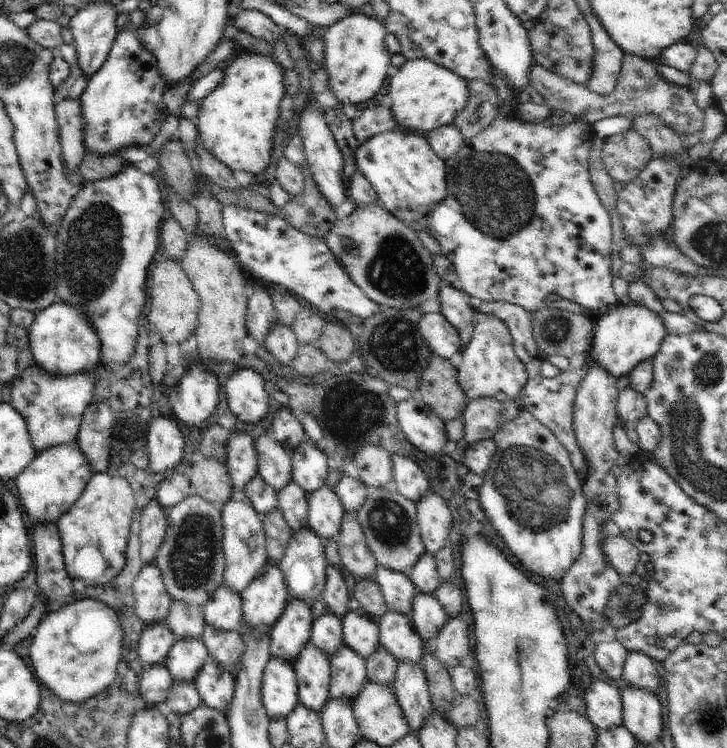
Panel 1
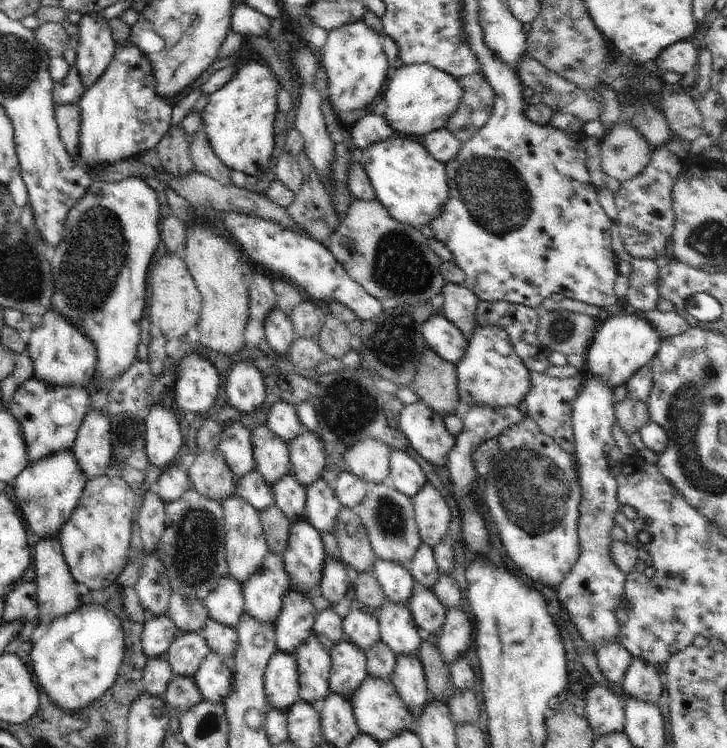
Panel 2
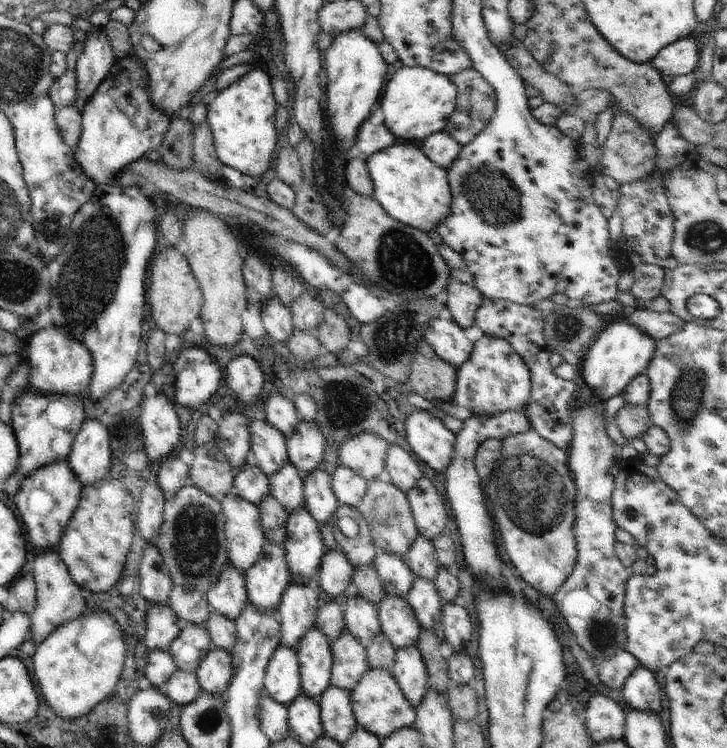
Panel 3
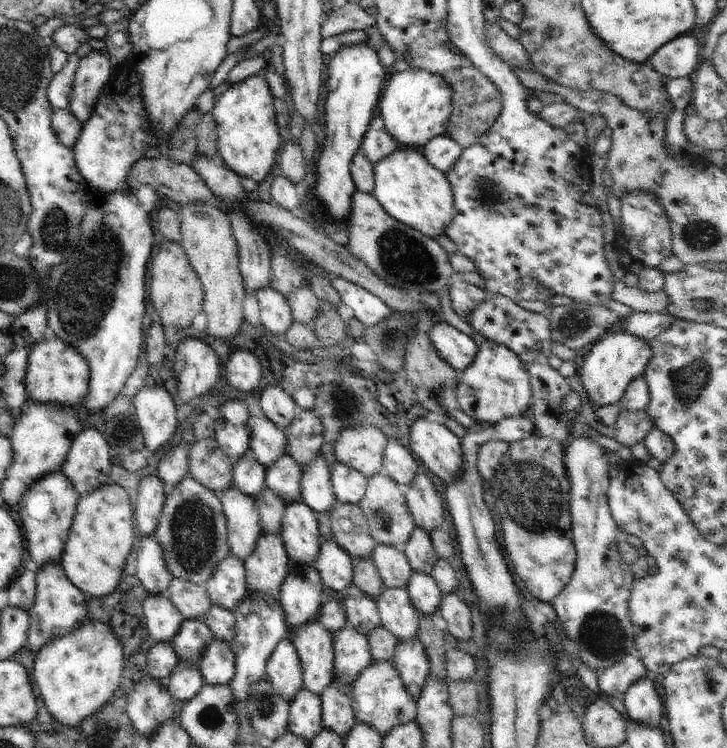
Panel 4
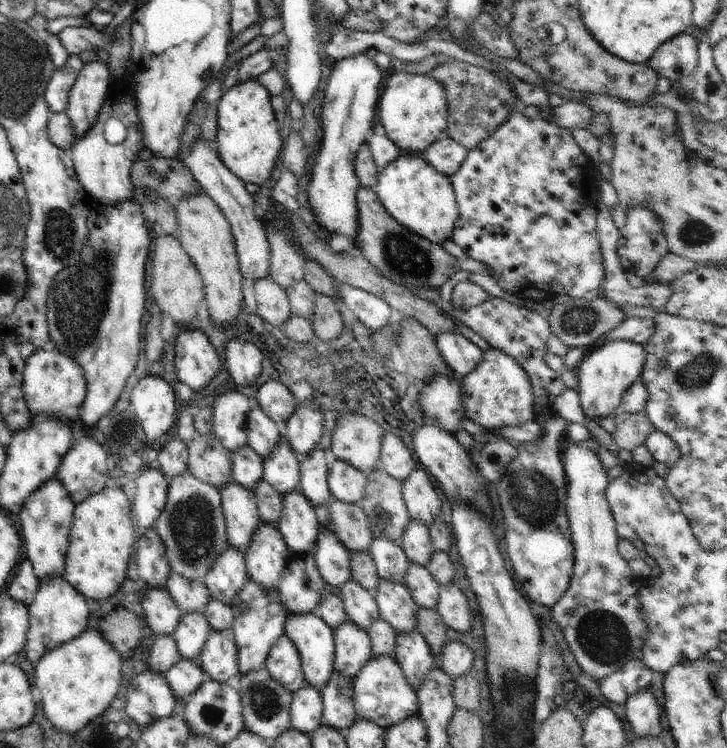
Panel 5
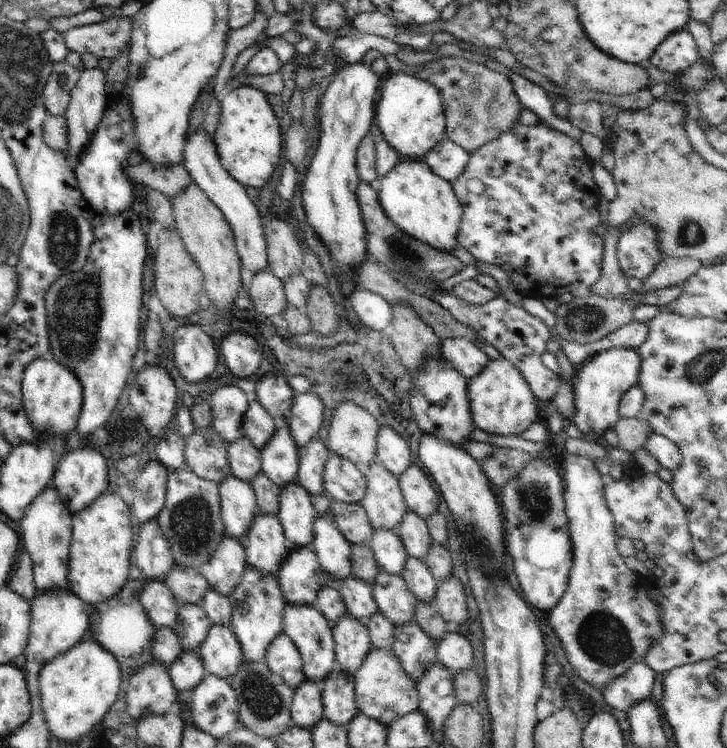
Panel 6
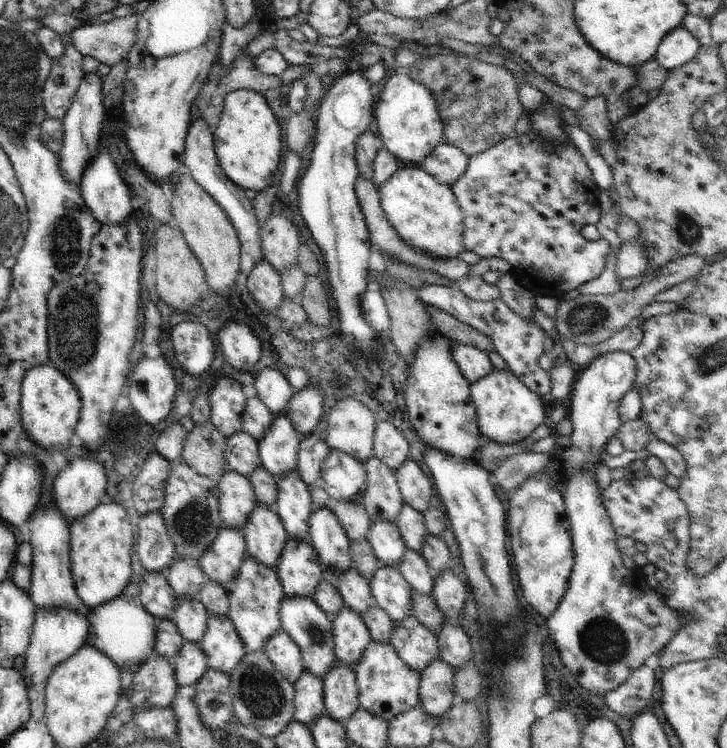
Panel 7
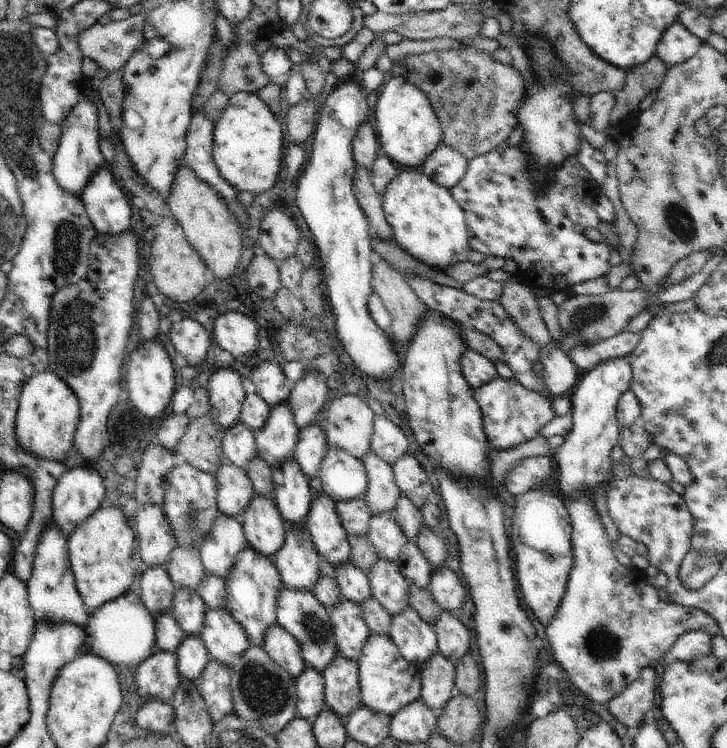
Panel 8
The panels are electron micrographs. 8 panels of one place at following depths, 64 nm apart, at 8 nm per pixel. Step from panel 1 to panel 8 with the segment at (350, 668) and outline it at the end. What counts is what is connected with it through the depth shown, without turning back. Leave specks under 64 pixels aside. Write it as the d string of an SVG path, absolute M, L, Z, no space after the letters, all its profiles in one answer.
M343 599L338 606L330 610L330 615L337 642L337 656L357 661L371 634L363 617L363 608Z

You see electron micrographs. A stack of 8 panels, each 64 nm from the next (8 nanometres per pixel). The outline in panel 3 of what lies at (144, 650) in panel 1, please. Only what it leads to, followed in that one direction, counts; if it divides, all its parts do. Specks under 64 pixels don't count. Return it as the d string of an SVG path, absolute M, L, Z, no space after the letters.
M149 604L149 612L146 616L146 638L143 639L149 652L168 651L181 630L182 624L169 604L162 607Z

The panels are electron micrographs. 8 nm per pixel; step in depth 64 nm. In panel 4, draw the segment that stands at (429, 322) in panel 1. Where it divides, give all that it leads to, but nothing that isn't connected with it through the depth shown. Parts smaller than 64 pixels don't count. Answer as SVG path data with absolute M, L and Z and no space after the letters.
M445 321L426 329L436 353L458 373L463 372L478 353L478 344Z

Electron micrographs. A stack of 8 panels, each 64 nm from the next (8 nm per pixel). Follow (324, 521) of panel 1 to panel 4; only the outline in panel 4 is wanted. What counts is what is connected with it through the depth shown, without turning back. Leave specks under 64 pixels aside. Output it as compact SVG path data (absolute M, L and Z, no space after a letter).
M320 454L310 465L302 466L301 470L302 501L314 513L330 513L337 499L331 484L332 470L326 460Z

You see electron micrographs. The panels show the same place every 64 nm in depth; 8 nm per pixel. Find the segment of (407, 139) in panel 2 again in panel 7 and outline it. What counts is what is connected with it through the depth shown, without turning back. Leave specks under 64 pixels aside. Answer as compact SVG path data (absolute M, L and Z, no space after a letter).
M400 165L398 172L379 190L382 210L392 224L398 236L412 248L424 250L432 258L459 258L458 255L466 251L464 246L464 212L460 208L457 196L448 185L436 182L428 172L422 170L421 165Z

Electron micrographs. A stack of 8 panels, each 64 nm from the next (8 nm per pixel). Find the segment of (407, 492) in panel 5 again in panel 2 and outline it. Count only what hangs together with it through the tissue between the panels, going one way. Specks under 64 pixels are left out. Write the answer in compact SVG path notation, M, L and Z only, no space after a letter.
M430 481L411 500L422 543L434 549L442 540L448 538L446 532L452 520L450 508Z

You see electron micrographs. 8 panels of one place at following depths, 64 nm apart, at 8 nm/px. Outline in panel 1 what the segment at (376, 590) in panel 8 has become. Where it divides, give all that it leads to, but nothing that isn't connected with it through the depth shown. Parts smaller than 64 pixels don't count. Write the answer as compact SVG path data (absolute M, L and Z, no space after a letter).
M392 608L379 619L379 644L399 662L419 664L424 656L424 642L416 632L411 613L402 614Z

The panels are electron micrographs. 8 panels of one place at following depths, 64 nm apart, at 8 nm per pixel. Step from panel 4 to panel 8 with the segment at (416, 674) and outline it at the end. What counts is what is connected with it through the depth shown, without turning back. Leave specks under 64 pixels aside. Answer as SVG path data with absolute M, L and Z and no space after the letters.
M410 604L400 614L392 616L388 635L398 646L400 654L418 667L428 662L432 654L439 652L433 625L424 622Z

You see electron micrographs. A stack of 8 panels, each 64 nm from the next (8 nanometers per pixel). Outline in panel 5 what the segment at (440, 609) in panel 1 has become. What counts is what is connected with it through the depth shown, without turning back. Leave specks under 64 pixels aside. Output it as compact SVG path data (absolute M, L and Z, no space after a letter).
M409 562L404 574L404 584L419 608L434 609L438 604L440 585L427 567Z

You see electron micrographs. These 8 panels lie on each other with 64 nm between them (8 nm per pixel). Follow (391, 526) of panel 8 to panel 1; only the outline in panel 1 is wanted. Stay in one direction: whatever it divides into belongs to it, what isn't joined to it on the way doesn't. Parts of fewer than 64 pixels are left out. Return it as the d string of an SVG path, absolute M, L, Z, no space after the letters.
M377 564L374 579L378 583L389 608L396 612L402 612L402 614L411 612L414 596L418 592L408 575Z

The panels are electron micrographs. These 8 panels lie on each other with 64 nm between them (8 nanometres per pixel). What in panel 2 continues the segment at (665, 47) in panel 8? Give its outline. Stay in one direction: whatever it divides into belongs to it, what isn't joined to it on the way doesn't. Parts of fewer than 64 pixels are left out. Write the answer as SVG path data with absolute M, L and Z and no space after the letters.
M683 39L668 46L658 58L655 59L652 66L656 68L659 73L670 70L685 75L687 72L693 70L698 62L698 50L696 50L688 40Z

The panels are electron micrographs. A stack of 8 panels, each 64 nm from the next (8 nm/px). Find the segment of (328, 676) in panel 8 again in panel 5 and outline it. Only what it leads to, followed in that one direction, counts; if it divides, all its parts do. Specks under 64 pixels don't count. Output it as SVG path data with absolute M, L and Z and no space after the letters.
M333 671L330 680L321 688L323 700L321 724L344 732L354 724L357 714L353 704L353 688L353 679Z

